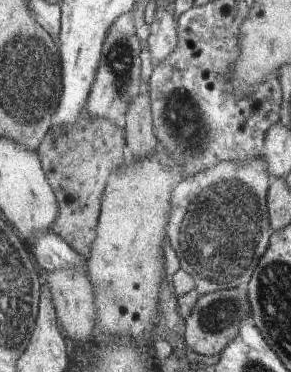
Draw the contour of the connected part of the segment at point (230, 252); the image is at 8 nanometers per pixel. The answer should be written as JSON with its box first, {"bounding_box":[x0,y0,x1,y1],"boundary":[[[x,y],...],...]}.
{"bounding_box":[168,153,272,295],"boundary":[[[265,153],[261,156],[251,156],[244,162],[224,161],[206,170],[201,170],[195,175],[189,175],[187,179],[183,180],[173,192],[172,197],[172,220],[168,225],[168,239],[172,250],[178,259],[180,266],[187,271],[195,279],[195,290],[201,295],[210,294],[217,290],[230,290],[241,289],[241,285],[249,285],[252,280],[253,274],[256,272],[259,262],[262,260],[263,254],[268,251],[271,244],[272,235],[272,221],[270,211],[268,208],[268,191],[271,184],[271,173],[268,161],[264,157]]]}

